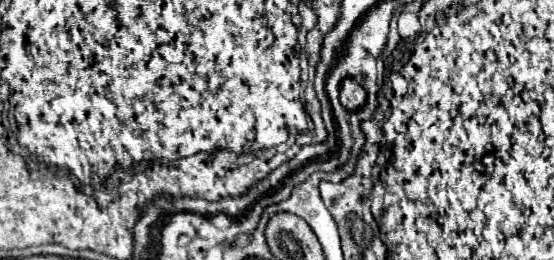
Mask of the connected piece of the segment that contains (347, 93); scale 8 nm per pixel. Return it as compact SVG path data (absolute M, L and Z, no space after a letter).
M346 78L340 84L340 102L346 110L358 112L366 104L366 90L352 78Z

